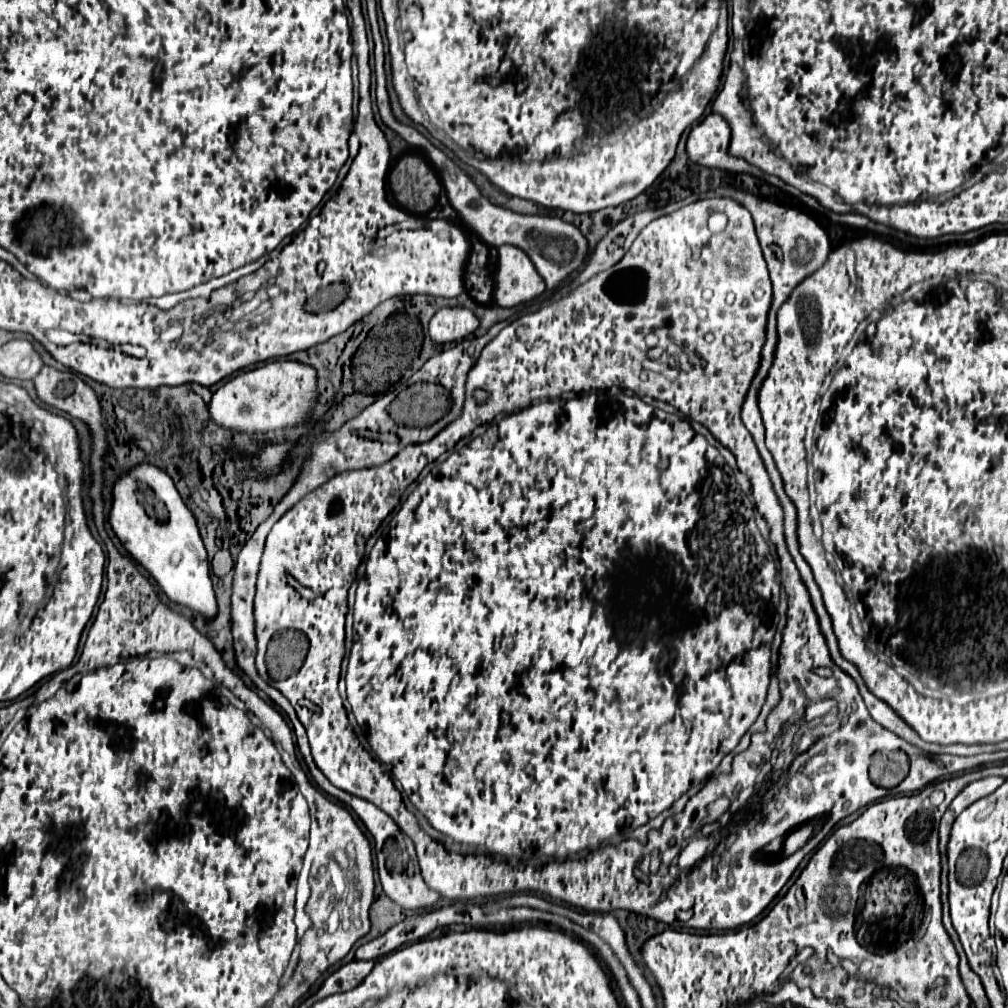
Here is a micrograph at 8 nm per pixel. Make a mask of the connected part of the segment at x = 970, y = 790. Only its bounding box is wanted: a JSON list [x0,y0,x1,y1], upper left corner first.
[950,777,1006,815]

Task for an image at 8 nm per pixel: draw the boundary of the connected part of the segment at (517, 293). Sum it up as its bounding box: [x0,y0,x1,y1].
[492,245,546,307]

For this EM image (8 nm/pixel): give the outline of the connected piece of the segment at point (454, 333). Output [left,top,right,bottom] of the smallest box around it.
[428,307,478,343]

